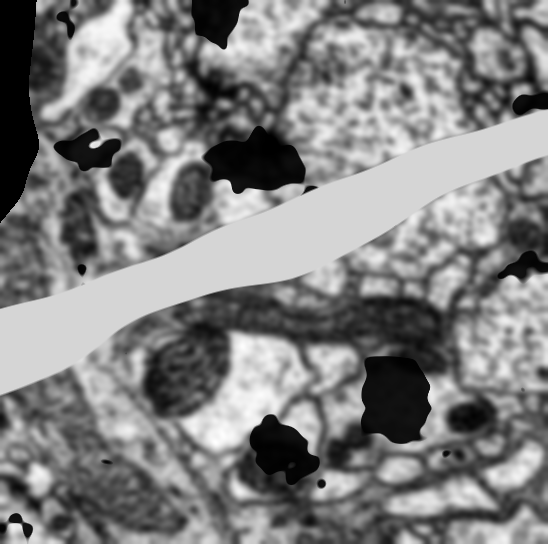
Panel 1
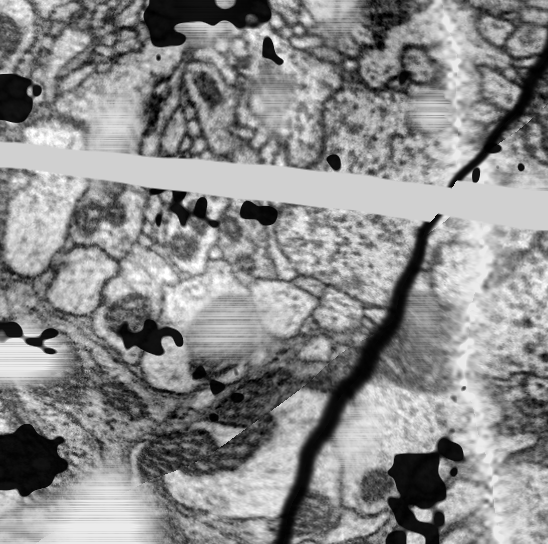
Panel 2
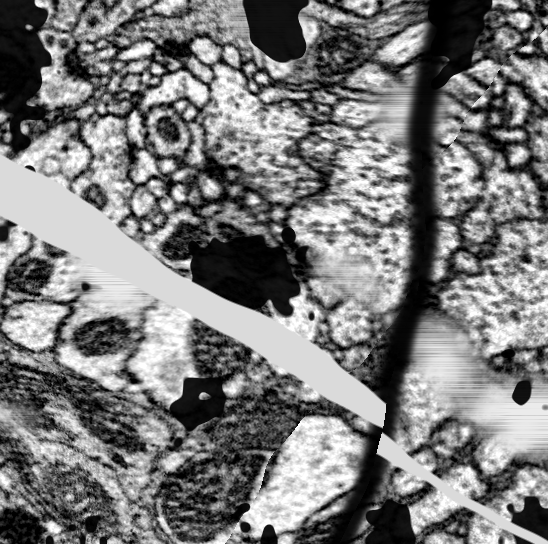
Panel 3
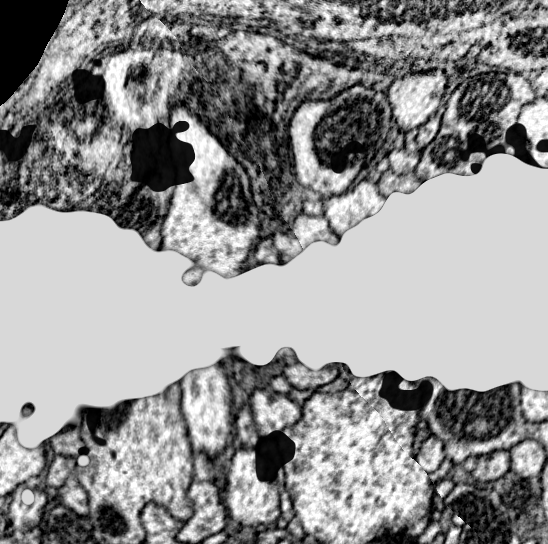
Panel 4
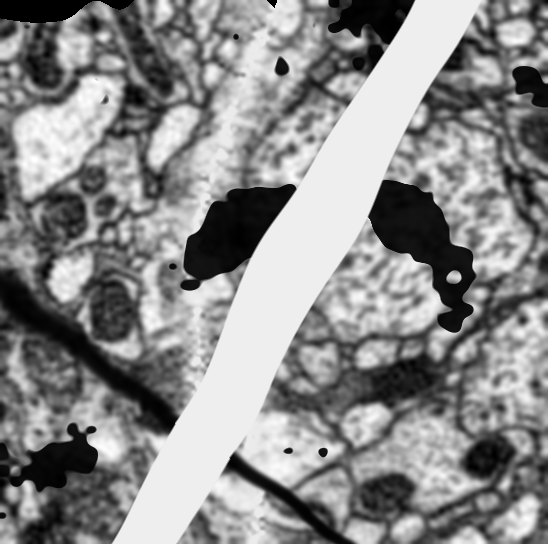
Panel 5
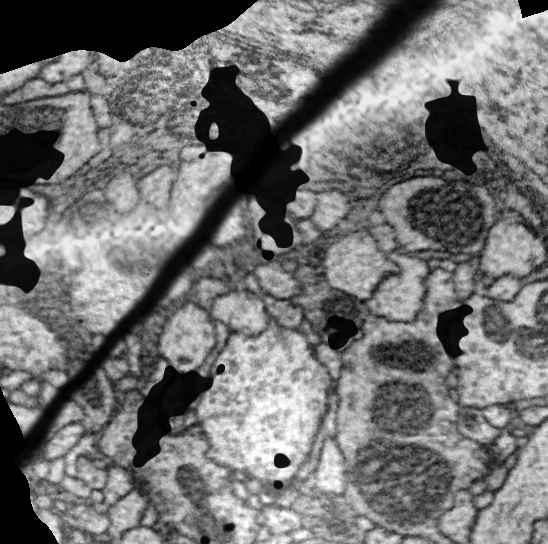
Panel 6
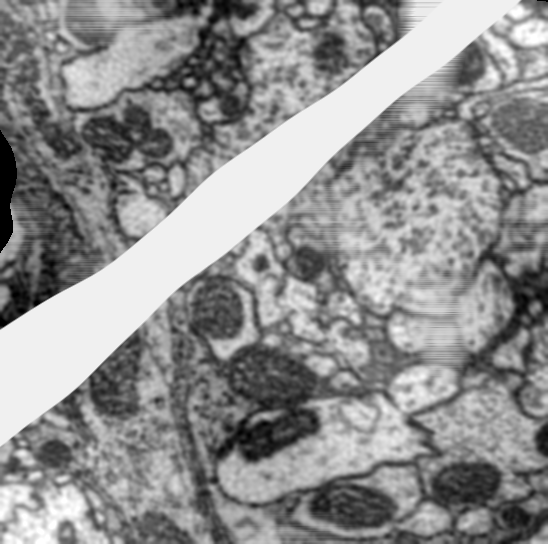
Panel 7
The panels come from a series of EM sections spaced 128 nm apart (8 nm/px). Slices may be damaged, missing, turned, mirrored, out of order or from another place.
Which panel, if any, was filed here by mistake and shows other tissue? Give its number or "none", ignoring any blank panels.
none

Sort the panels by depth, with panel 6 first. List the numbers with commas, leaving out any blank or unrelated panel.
6, 4, 7, 5, 1, 3, 2

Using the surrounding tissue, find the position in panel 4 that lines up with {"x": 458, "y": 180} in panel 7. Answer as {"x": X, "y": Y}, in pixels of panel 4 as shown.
{"x": 365, "y": 507}

